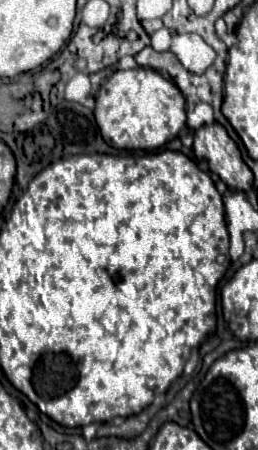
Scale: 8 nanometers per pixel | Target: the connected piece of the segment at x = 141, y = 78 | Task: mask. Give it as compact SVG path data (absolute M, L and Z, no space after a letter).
M133 68L133 70L117 70L97 92L95 96L95 122L101 130L103 140L117 148L117 150L157 150L169 140L177 136L177 132L185 126L185 98L179 92L179 88L161 78L155 70L151 68Z

